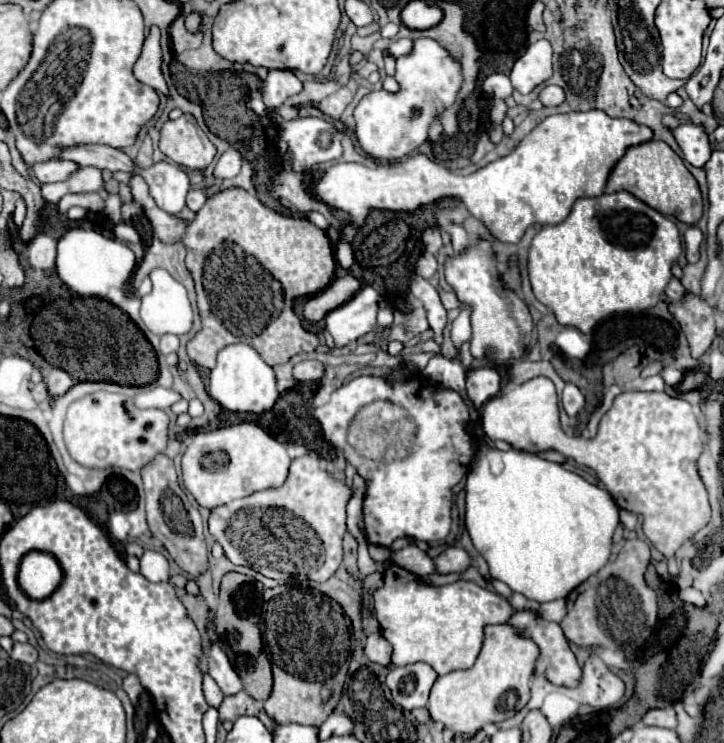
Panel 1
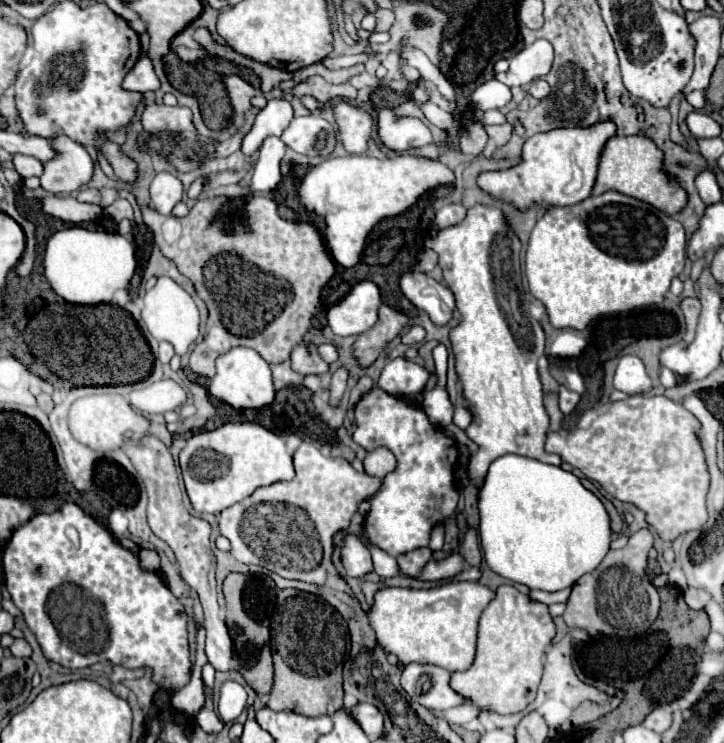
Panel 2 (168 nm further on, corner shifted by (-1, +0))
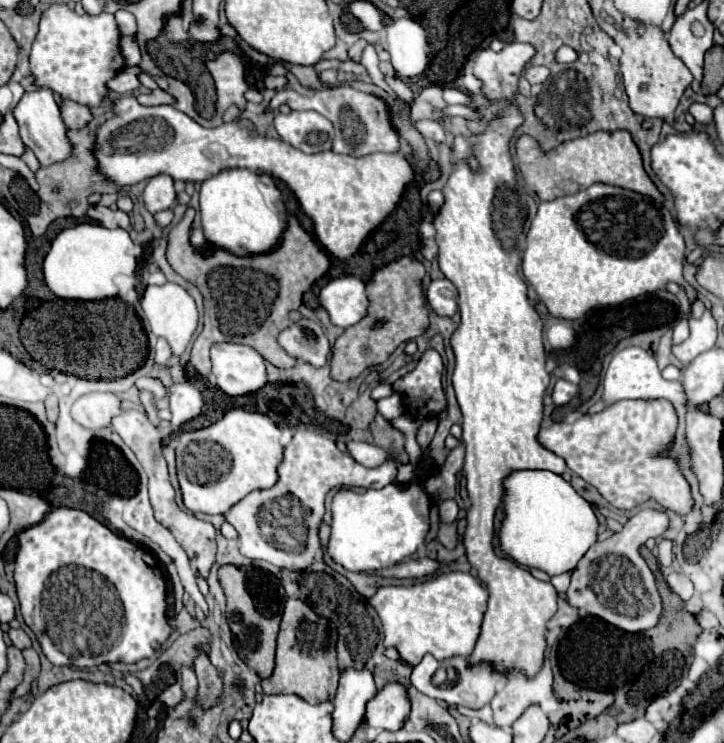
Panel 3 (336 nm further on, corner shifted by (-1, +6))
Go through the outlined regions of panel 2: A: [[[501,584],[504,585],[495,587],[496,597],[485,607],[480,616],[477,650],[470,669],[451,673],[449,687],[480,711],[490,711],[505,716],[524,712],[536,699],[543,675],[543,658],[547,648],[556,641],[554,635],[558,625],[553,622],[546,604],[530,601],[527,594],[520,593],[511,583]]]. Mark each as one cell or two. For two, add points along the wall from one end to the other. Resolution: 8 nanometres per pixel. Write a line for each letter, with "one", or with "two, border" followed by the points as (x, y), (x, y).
A: one

